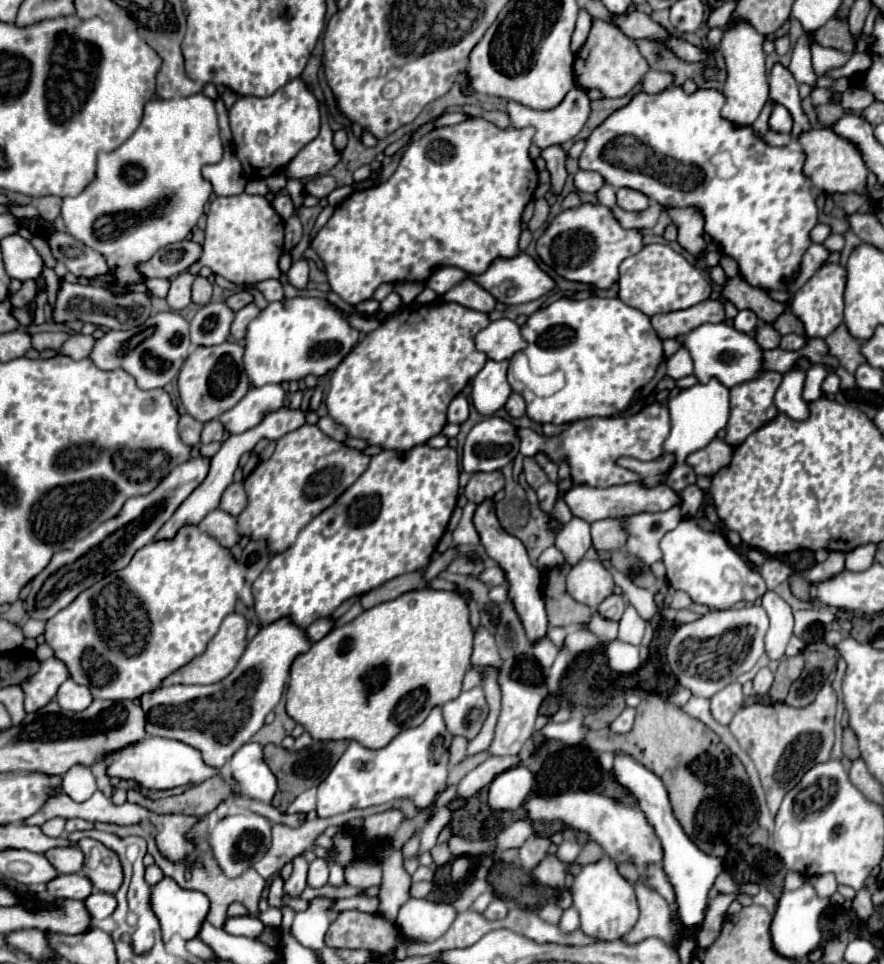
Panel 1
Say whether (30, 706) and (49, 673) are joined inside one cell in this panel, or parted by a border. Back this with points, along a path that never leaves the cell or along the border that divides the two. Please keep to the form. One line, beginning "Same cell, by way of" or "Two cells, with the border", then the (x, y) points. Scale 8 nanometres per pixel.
Same cell, by way of (36, 685)

